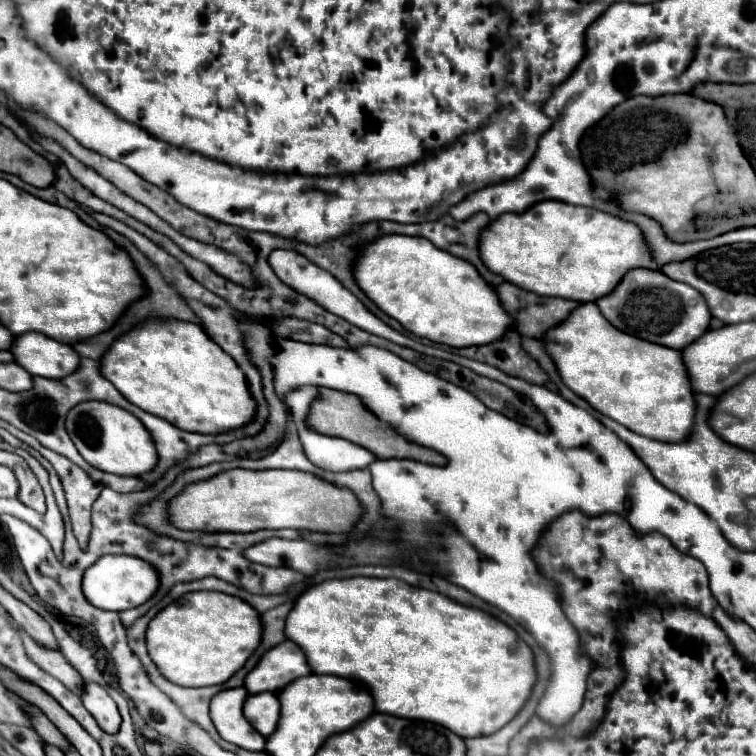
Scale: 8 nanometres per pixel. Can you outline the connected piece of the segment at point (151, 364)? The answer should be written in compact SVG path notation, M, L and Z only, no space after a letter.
M144 319L140 323L136 323L130 331L122 333L108 349L108 353L102 355L100 359L100 373L136 407L144 409L146 413L152 413L156 417L162 417L166 419L168 423L184 429L184 431L196 431L196 433L222 433L222 431L230 431L230 429L236 429L236 427L242 427L246 425L252 417L254 417L254 411L256 411L256 403L248 391L248 385L246 385L246 379L242 375L242 371L238 369L238 365L230 359L230 355L226 355L204 331L198 323L184 323L180 319L162 319L162 321L150 321L150 319Z

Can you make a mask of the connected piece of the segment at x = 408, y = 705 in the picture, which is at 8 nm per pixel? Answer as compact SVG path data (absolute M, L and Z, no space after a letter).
M348 577L348 579L328 579L322 581L314 587L308 587L294 603L292 611L288 613L286 619L286 627L284 627L286 637L300 645L300 649L304 651L308 665L312 669L312 673L326 673L326 675L338 675L338 677L346 677L352 681L360 681L364 683L374 697L374 707L378 713L388 713L388 715L396 715L396 717L404 717L404 719L416 719L416 721L430 721L430 723L438 723L446 729L450 729L452 733L460 735L460 737L478 737L478 735L488 735L498 731L500 727L504 727L520 709L522 705L528 701L530 697L530 689L536 681L536 671L534 671L534 659L532 659L532 651L528 649L526 643L518 643L516 633L504 625L502 621L490 617L488 613L480 611L480 609L472 609L466 605L460 605L452 599L448 599L442 593L434 593L422 587L412 587L400 579L372 579L372 577Z

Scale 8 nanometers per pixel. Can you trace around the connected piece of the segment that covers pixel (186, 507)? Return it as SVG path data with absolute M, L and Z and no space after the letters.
M230 469L210 479L188 483L168 501L168 521L182 531L250 533L258 529L300 529L342 533L352 529L362 509L356 497L302 471Z

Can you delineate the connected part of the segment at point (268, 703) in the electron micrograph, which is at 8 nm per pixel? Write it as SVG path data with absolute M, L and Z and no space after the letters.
M274 693L248 695L244 701L244 717L256 731L276 729L278 715L280 715L280 703Z

